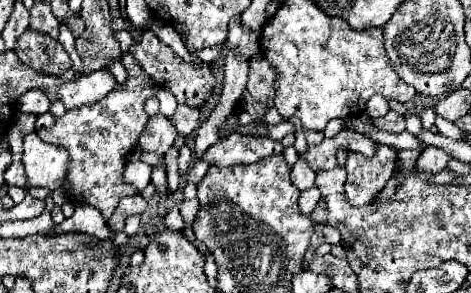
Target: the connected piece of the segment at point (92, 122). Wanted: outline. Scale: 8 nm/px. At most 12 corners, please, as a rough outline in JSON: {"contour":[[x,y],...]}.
{"contour":[[131,52],[101,102],[39,130],[69,152],[65,196],[111,218],[157,84]]}

